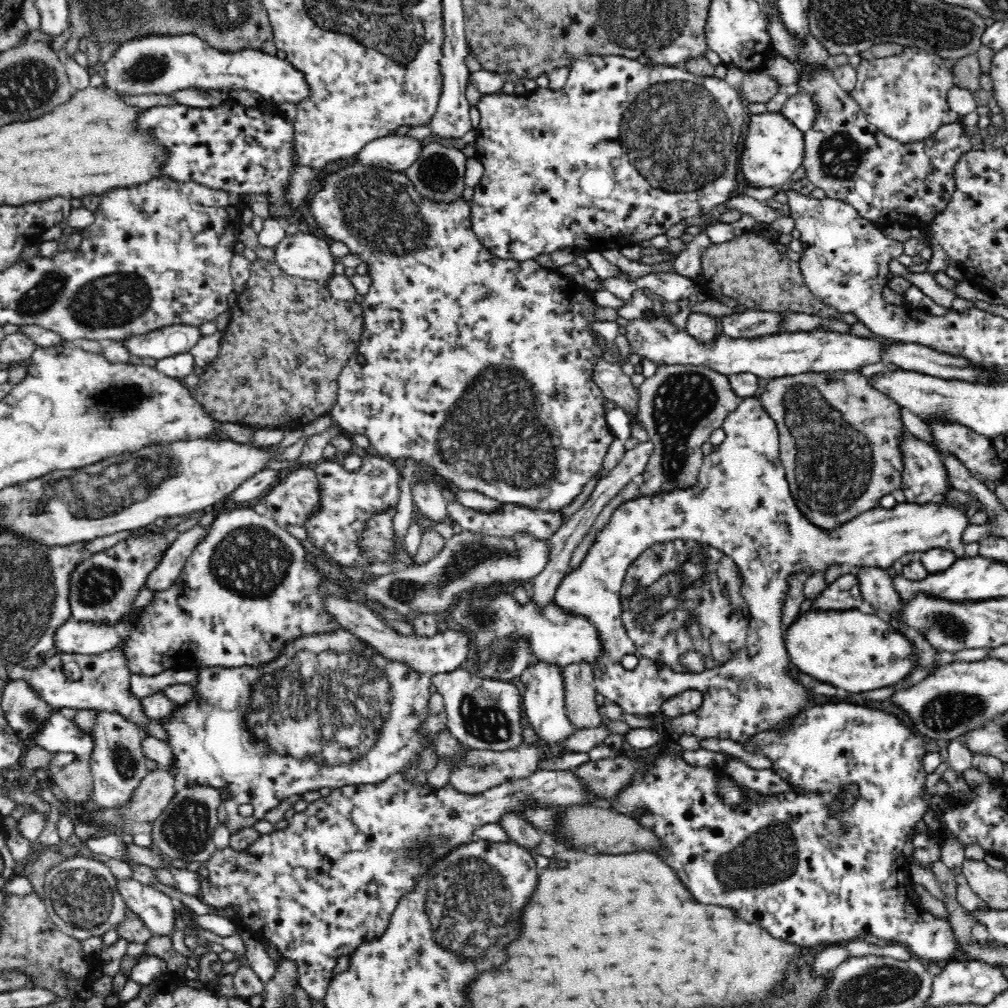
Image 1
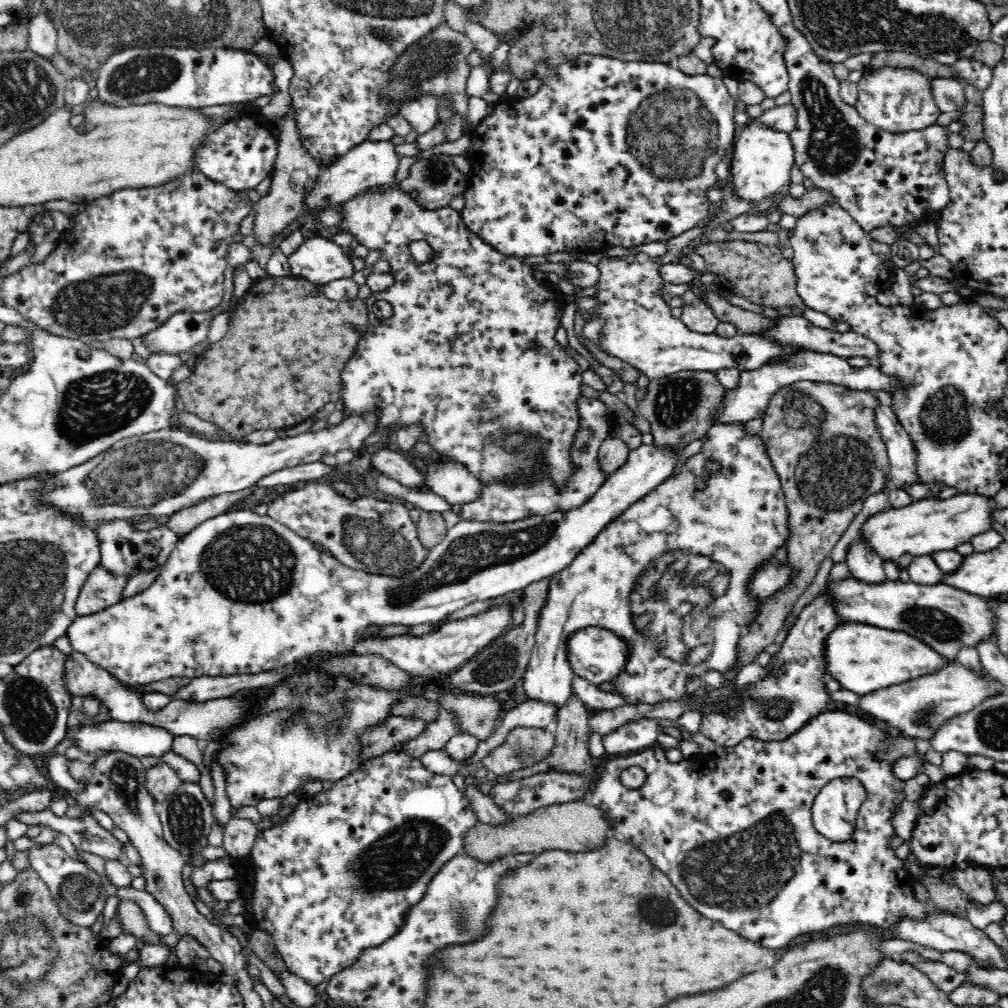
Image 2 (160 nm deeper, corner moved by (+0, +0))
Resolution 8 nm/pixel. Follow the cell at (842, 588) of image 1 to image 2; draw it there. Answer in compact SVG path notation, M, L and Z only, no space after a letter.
M832 591L822 592L804 607L788 631L780 650L773 655L767 666L772 673L739 689L740 704L736 706L738 718L727 718L716 711L702 713L702 726L699 729L704 736L723 747L736 746L749 736L768 742L780 742L800 730L816 713L827 710L831 698L822 680L826 674L823 670L823 640L840 622L840 613L834 600L836 597Z

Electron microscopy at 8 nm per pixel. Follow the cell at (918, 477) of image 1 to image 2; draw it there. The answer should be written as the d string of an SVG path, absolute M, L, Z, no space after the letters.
M880 406L876 410L877 426L887 447L891 461L893 486L904 489L921 484L918 473L919 450L911 434L907 432L892 406Z

